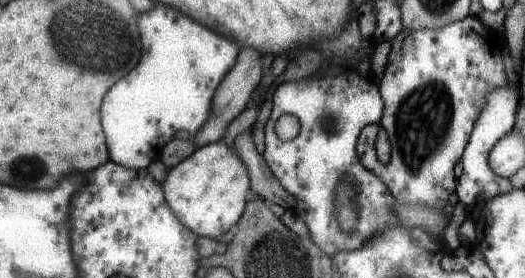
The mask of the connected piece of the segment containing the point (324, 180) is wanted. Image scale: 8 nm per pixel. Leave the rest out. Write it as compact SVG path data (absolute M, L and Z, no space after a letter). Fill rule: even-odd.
M347 68L337 76L316 78L310 80L302 78L298 81L282 82L271 89L269 98L271 99L271 113L267 118L267 129L264 130L265 147L261 155L264 157L267 167L271 173L279 180L283 189L297 199L300 210L297 217L304 222L308 229L308 238L321 248L324 255L332 258L339 252L346 252L362 248L371 239L377 237L383 230L390 227L400 226L398 219L393 213L393 195L389 193L389 187L378 178L362 167L355 146L358 133L366 124L377 123L381 120L384 112L384 99L381 97L380 88L370 80L358 75L356 70ZM282 114L292 114L296 116L299 124L299 132L290 141L282 142L278 140L273 130L275 120ZM347 174L352 177L355 188L358 192L359 213L357 226L349 233L342 232L336 224L336 219L332 220L333 190L339 182L340 177Z

